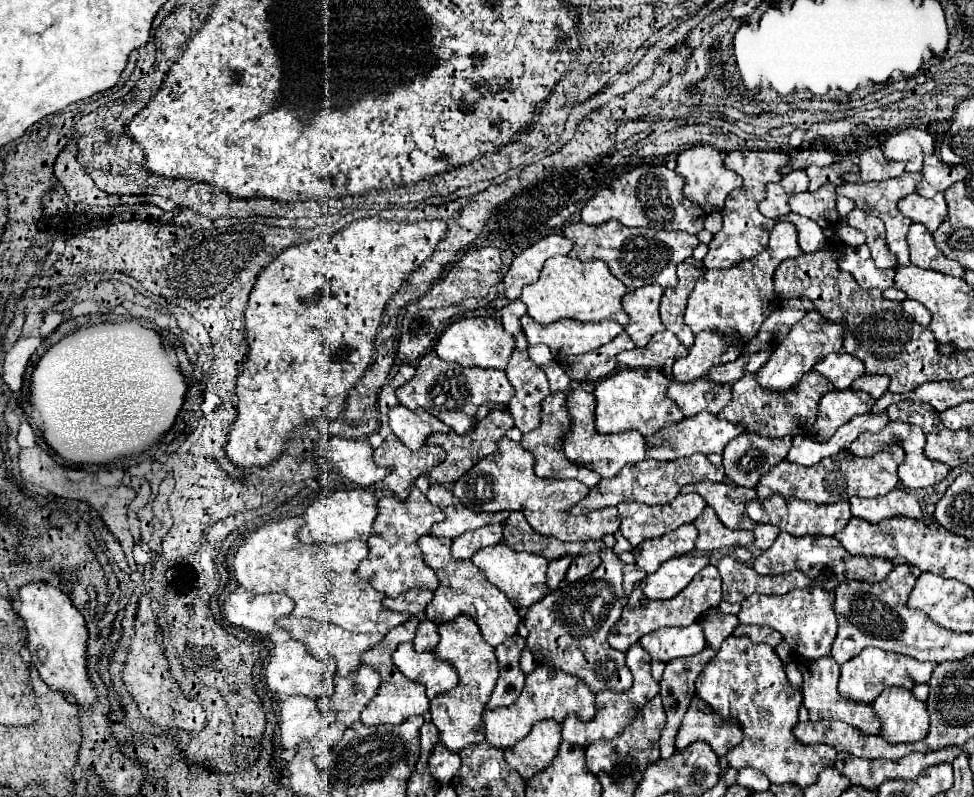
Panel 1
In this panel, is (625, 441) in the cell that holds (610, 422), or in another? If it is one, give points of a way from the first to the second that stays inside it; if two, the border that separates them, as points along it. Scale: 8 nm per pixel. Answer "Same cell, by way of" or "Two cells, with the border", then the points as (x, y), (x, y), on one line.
Two cells, with the border (593, 394), (595, 398), (596, 432), (606, 435), (617, 434), (620, 432), (627, 432), (628, 430), (633, 430), (641, 432), (642, 436), (645, 437)

